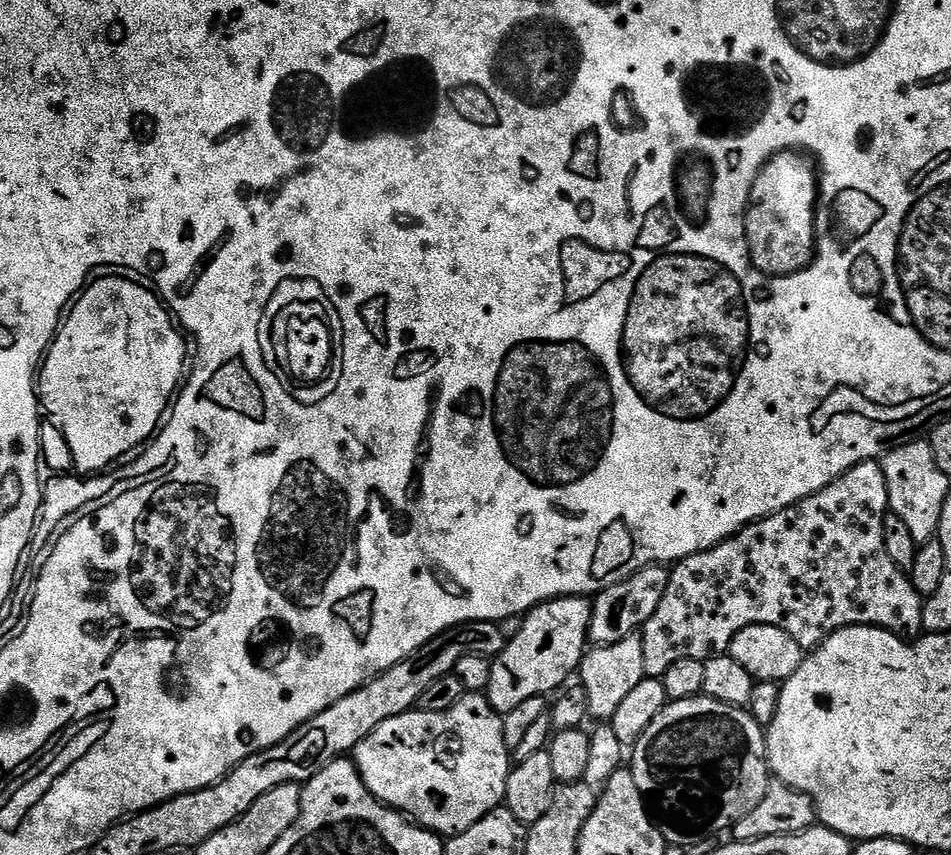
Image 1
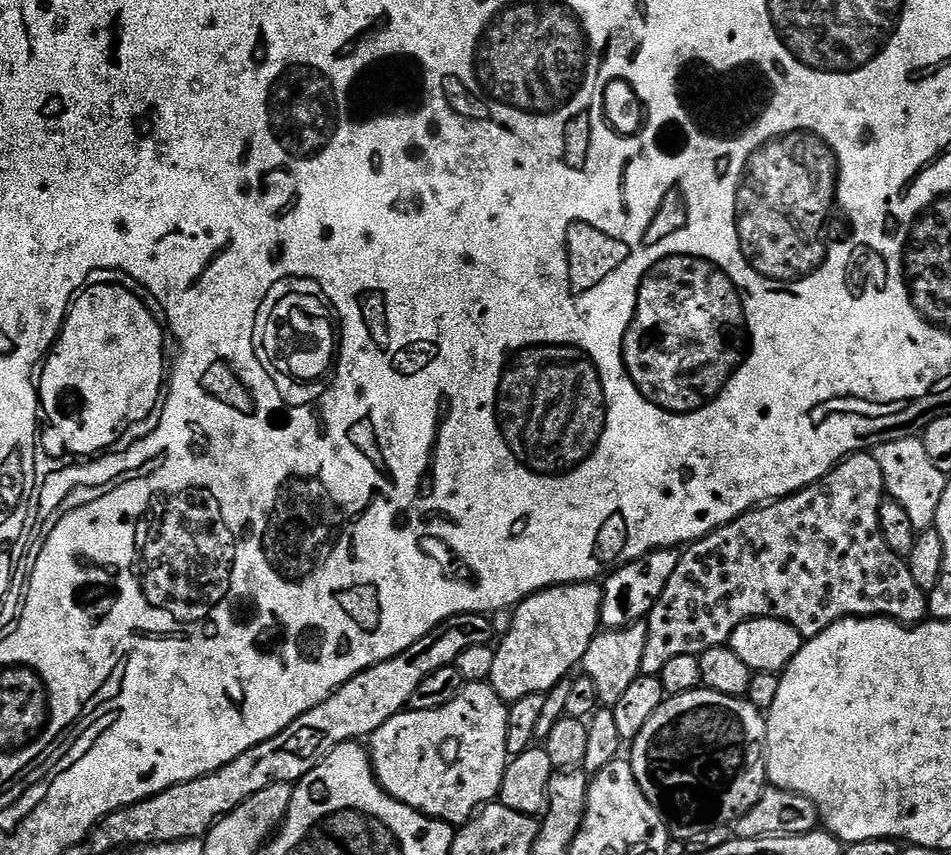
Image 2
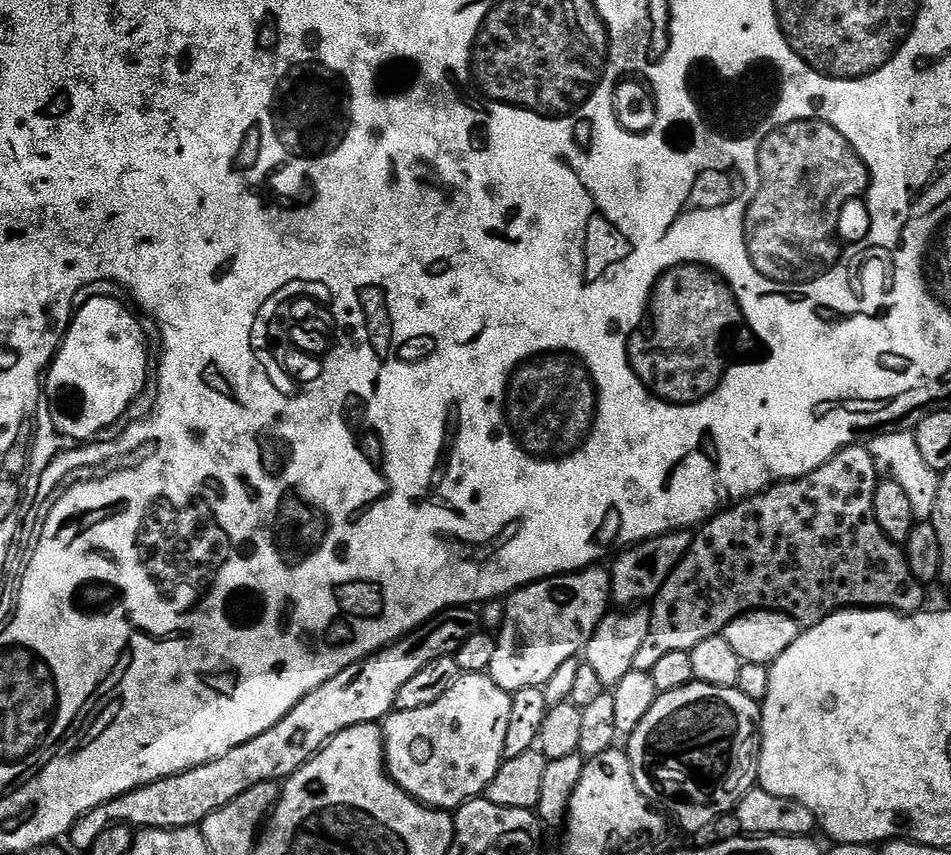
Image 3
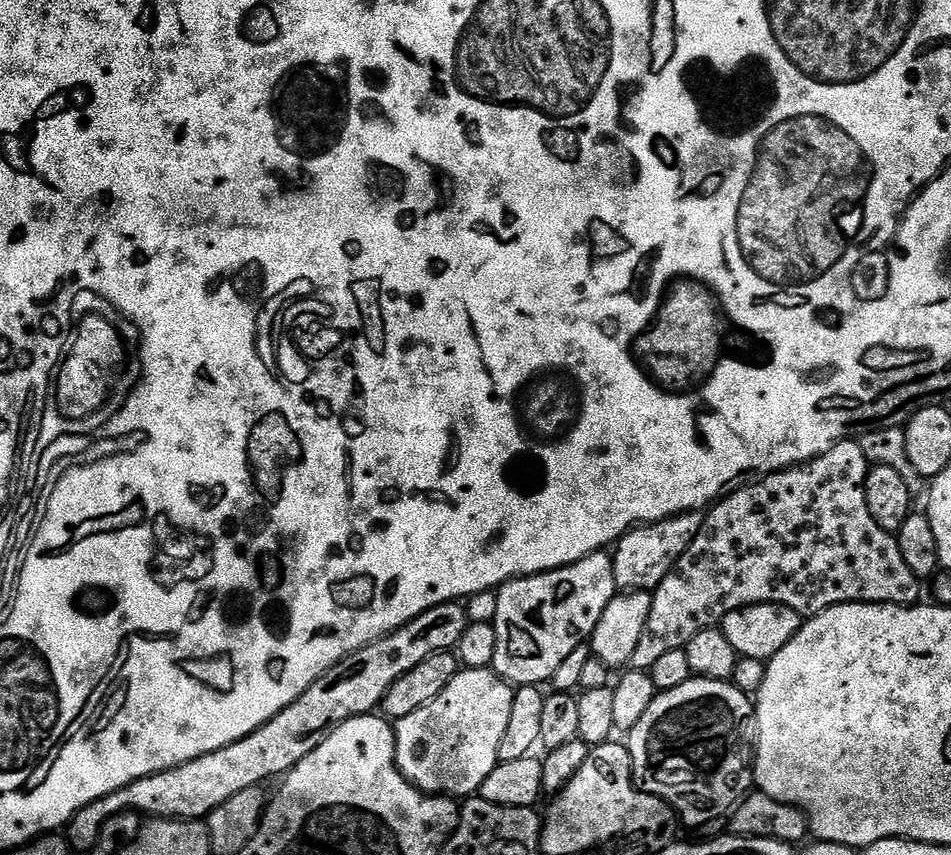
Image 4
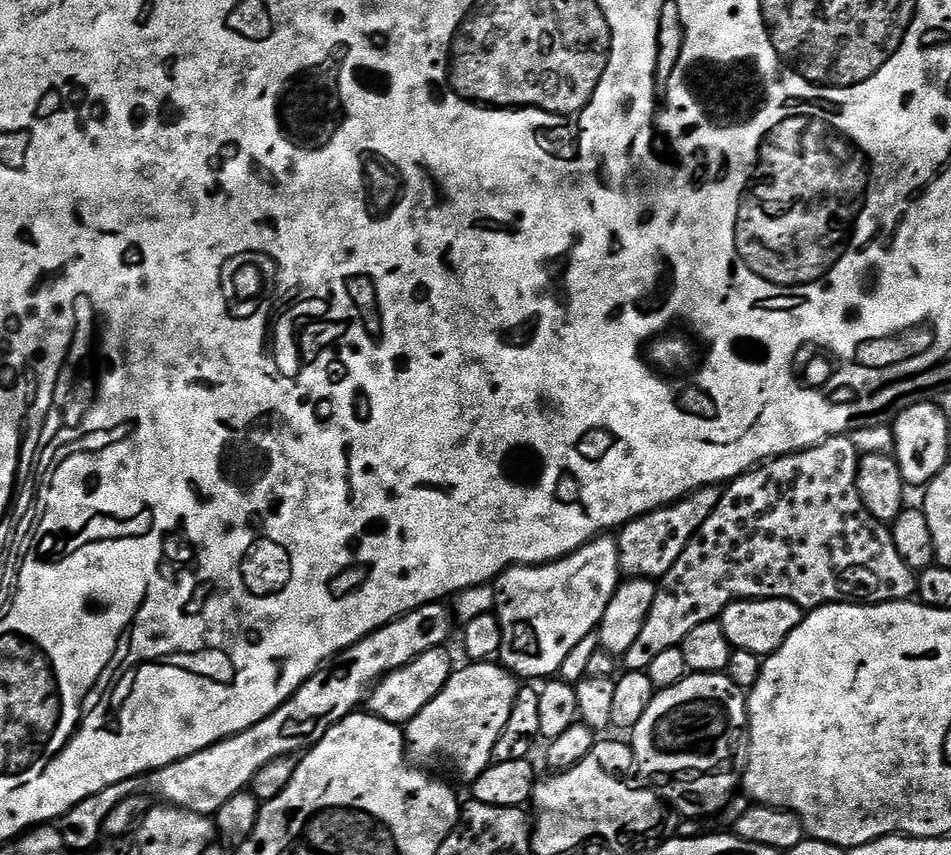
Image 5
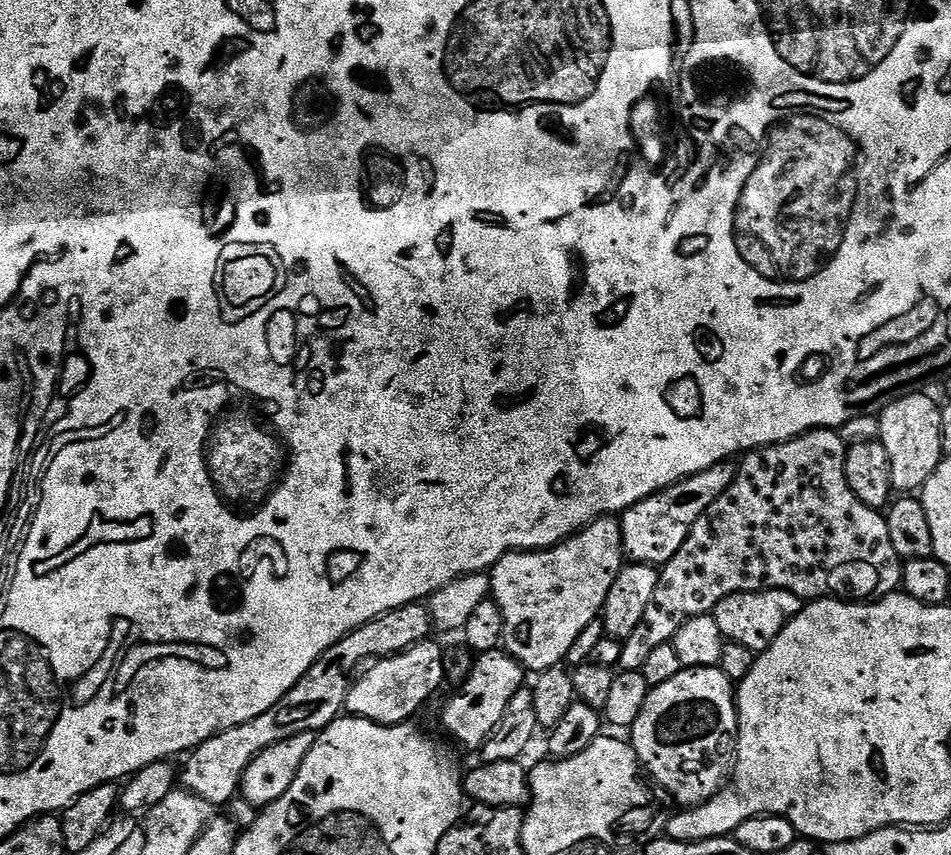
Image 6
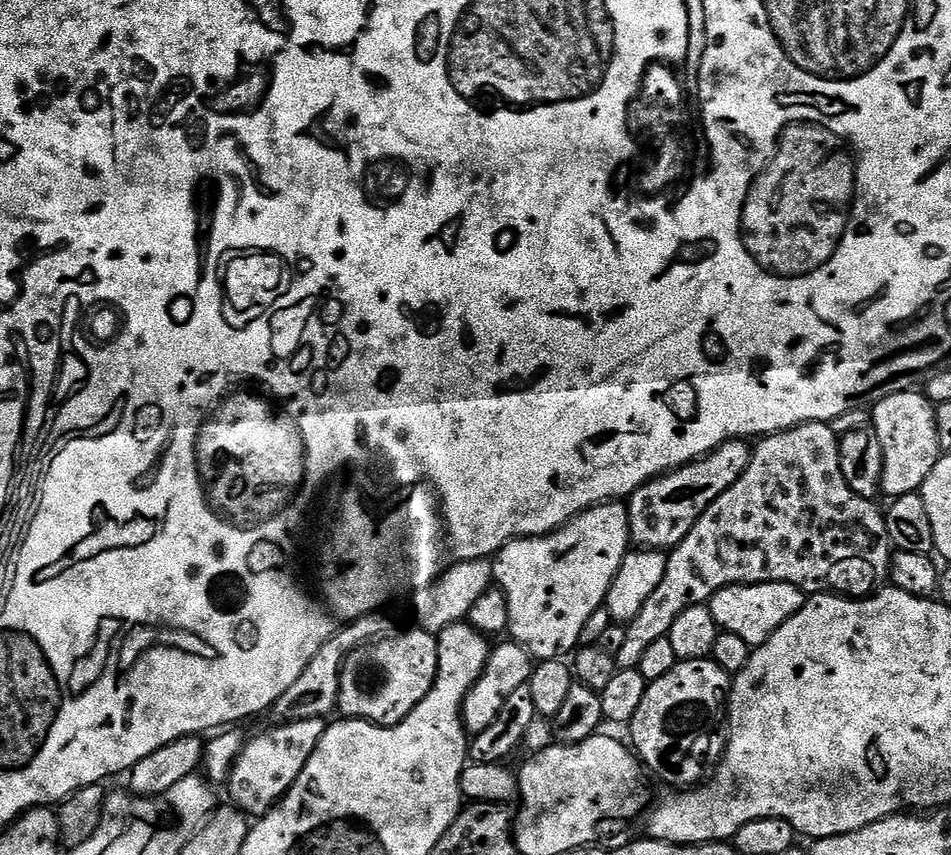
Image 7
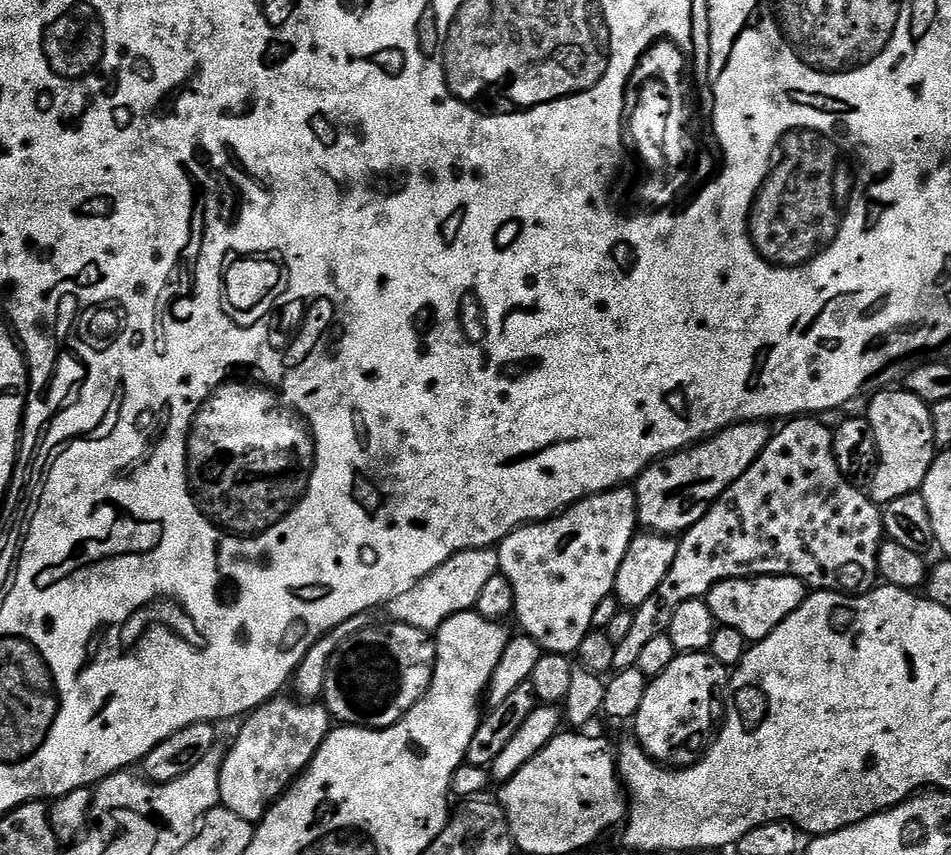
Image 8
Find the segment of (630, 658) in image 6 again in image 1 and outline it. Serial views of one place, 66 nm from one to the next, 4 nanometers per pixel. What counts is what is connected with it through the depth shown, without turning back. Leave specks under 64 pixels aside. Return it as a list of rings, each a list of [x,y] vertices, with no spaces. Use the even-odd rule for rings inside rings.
[[[863,460],[861,464],[855,464],[834,482],[830,482],[830,486],[818,490],[818,494],[810,494],[810,498],[802,498],[781,512],[775,512],[766,518],[756,520],[713,548],[707,548],[679,561],[669,571],[666,594],[662,594],[662,602],[658,602],[658,610],[654,610],[654,614],[650,614],[650,618],[644,623],[642,629],[642,666],[645,677],[662,678],[666,674],[666,670],[670,670],[670,665],[679,662],[681,658],[698,658],[706,661],[711,656],[723,656],[734,642],[734,634],[738,634],[738,630],[742,630],[746,626],[755,624],[778,626],[782,630],[786,630],[786,634],[790,634],[790,638],[794,638],[794,642],[798,642],[798,646],[805,650],[819,648],[830,634],[834,634],[840,628],[852,628],[856,624],[870,624],[874,628],[885,628],[887,632],[893,632],[895,636],[901,638],[919,637],[924,627],[922,597],[918,594],[918,590],[914,590],[909,573],[894,566],[890,554],[886,554],[886,541],[882,539],[882,526],[888,515],[890,515],[890,509],[886,494],[886,477],[882,474],[882,466],[875,460]]]

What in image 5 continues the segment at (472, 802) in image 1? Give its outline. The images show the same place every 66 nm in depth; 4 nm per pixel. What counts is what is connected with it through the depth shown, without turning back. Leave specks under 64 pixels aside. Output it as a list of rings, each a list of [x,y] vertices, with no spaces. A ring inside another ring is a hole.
[[[468,662],[465,665],[465,668],[457,667],[453,671],[452,677],[446,682],[446,686],[442,686],[440,693],[426,706],[422,706],[422,710],[418,710],[418,714],[413,720],[408,721],[406,725],[406,751],[417,765],[429,766],[428,764],[441,764],[442,767],[449,768],[452,772],[457,772],[465,782],[471,782],[478,779],[488,769],[489,764],[493,763],[492,751],[498,742],[498,734],[502,734],[502,726],[506,726],[506,722],[510,719],[510,710],[514,710],[514,698],[518,698],[522,684],[517,677],[513,676],[499,662]]]

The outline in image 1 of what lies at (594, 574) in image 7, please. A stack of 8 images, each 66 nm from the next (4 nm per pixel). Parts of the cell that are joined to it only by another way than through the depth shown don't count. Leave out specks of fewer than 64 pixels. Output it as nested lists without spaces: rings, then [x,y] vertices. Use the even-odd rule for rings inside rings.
[[[558,596],[554,600],[548,600],[536,608],[531,608],[519,621],[520,629],[513,636],[511,633],[502,654],[492,660],[490,686],[486,693],[492,709],[503,714],[514,710],[514,706],[522,706],[522,702],[526,702],[526,698],[547,697],[548,692],[555,693],[557,690],[563,689],[569,683],[568,675],[571,672],[573,675],[579,669],[580,660],[589,647],[588,627],[591,621],[592,606],[583,596]]]

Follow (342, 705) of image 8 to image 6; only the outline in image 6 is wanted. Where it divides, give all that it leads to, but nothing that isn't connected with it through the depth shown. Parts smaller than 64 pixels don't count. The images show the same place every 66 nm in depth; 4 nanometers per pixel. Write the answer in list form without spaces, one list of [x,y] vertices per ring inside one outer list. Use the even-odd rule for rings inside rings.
[[[429,638],[411,644],[406,650],[395,652],[393,656],[369,663],[367,665],[369,668],[365,667],[353,679],[344,703],[344,712],[358,720],[369,720],[375,724],[389,726],[411,721],[412,715],[439,690],[440,683],[445,683],[446,680],[444,670],[446,652],[434,641],[435,639]]]

